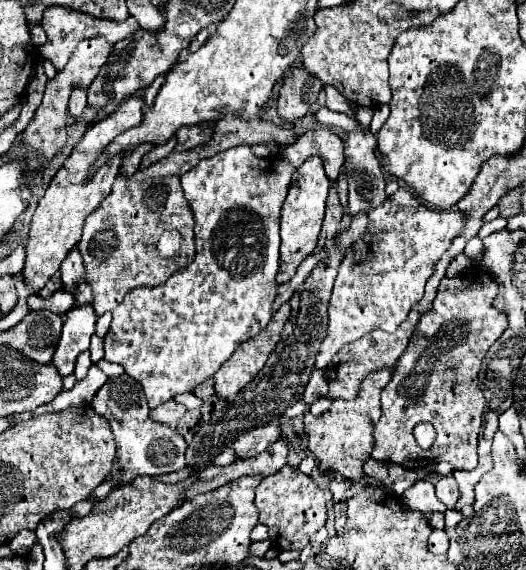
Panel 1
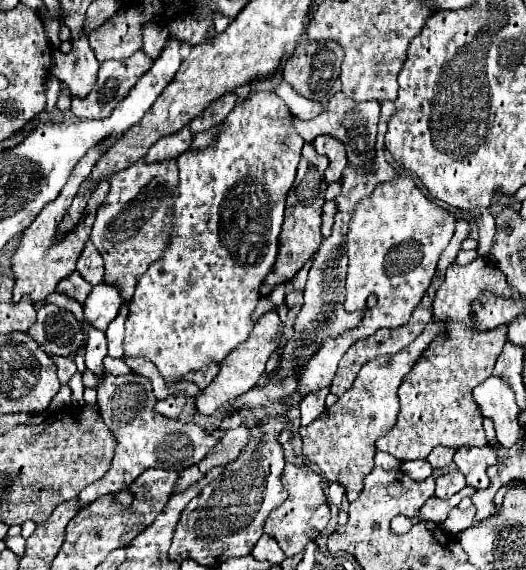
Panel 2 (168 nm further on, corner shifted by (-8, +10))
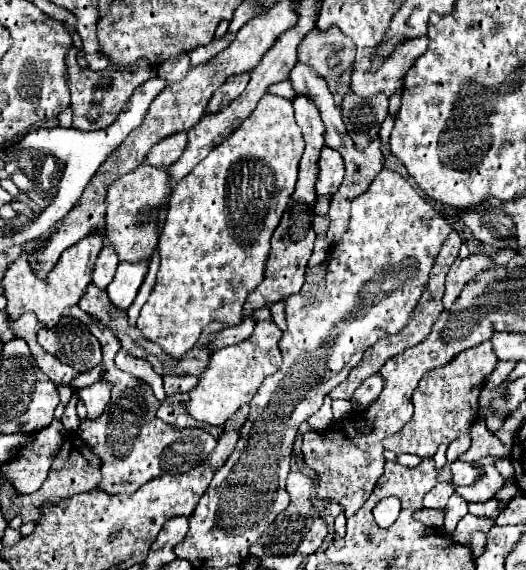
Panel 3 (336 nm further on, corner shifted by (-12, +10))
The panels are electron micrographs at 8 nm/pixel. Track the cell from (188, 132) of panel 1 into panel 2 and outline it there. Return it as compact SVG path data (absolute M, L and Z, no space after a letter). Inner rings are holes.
M228 92L228 96L220 96L220 100L212 102L200 116L196 116L196 120L192 120L190 130L196 134L222 124L228 112L236 106L236 98L238 98L236 92Z

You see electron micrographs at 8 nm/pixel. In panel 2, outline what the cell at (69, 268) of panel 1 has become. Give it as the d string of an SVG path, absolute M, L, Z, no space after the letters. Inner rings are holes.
M90 242L86 244L82 256L78 258L78 272L80 276L90 282L92 286L94 284L102 284L104 282L104 266L102 266L102 256L100 252L96 250L96 246L92 246Z

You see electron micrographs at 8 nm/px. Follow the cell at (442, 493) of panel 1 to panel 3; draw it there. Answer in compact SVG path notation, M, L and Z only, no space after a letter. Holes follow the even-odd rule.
M440 482L424 496L424 506L426 508L444 508L452 494L454 494L454 486L450 482Z

